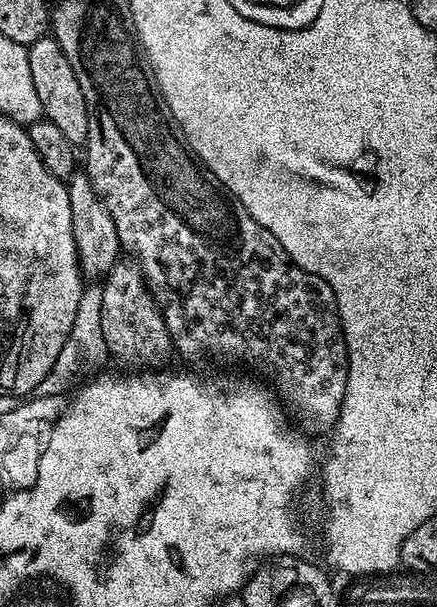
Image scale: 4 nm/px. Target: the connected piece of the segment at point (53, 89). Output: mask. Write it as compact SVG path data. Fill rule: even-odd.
M46 36L35 40L28 47L31 64L31 80L35 84L35 92L39 96L39 104L44 117L67 136L67 140L75 148L84 147L89 131L89 113L87 100L83 96L83 88L79 88L79 79L75 76L75 68L71 68L71 60L62 52L57 39Z

